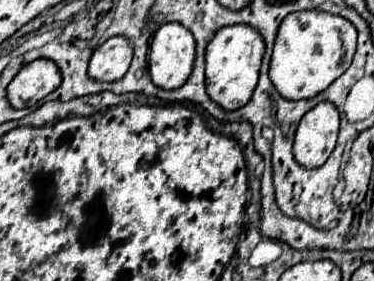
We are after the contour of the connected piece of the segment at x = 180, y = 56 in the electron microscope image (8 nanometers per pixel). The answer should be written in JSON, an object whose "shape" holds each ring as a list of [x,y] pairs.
{"shape":[[[178,22],[162,24],[148,44],[148,70],[160,88],[180,88],[194,66],[196,44],[188,28]]]}

